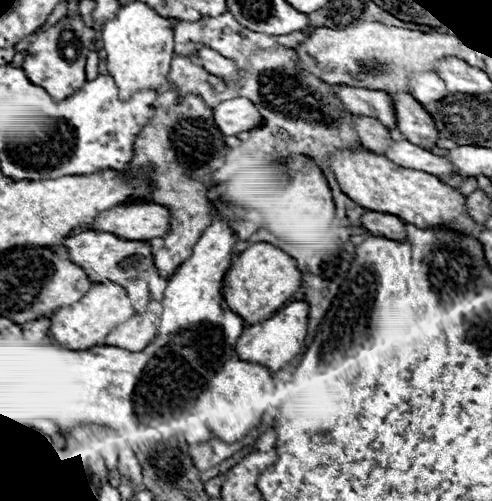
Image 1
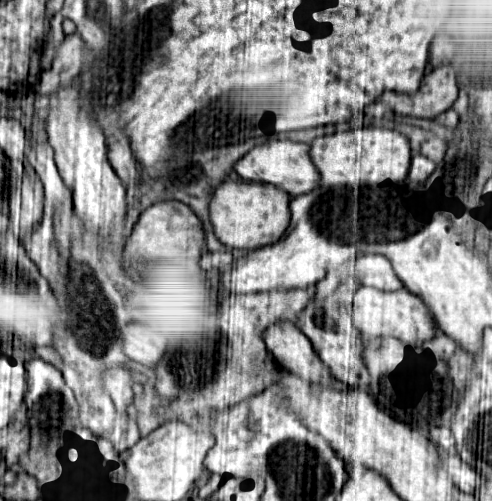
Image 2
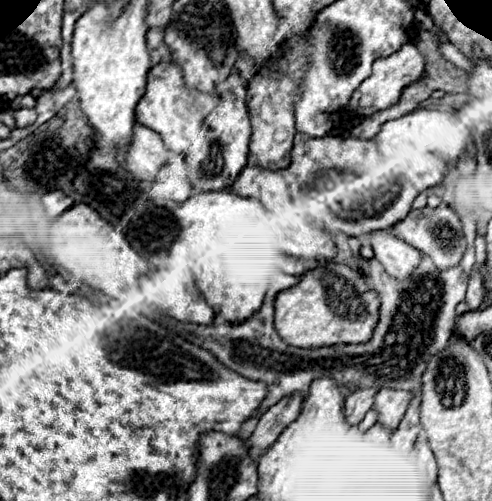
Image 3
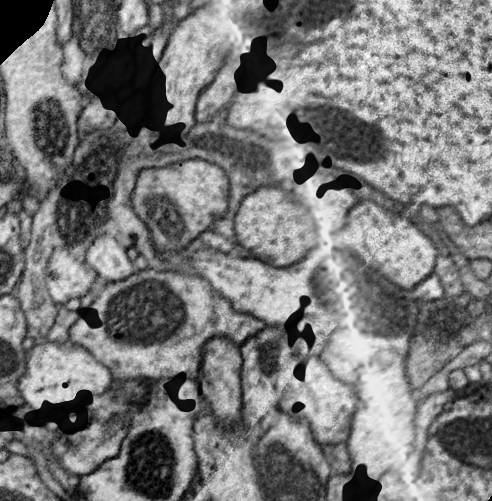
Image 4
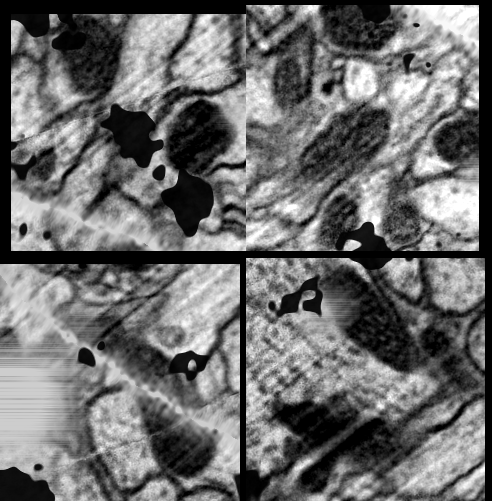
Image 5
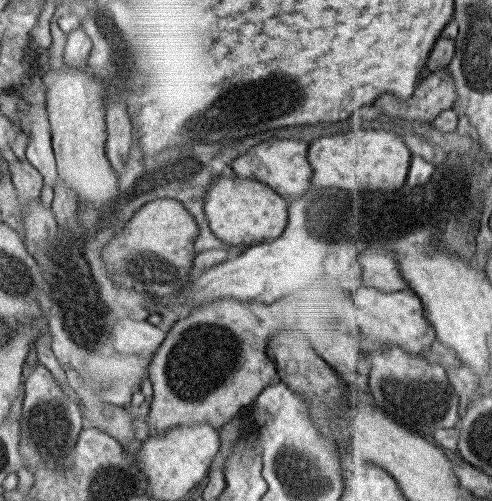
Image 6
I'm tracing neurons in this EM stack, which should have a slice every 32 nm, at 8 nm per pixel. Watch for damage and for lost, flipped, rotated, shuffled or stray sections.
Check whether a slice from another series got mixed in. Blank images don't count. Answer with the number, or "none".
none

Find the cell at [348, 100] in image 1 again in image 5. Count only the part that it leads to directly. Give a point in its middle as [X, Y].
[297, 207]

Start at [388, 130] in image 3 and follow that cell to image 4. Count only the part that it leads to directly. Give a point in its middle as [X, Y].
[59, 375]

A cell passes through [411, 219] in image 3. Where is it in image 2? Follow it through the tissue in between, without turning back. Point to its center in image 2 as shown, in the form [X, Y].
[118, 382]

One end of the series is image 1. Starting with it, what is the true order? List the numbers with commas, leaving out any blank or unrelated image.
1, 2, 5, 4, 6, 3

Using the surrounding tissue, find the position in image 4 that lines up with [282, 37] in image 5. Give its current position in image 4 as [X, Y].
[198, 256]

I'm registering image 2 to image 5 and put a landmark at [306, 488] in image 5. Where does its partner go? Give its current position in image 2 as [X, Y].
[91, 2]

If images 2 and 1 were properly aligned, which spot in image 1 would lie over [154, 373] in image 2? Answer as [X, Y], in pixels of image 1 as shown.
[211, 103]

